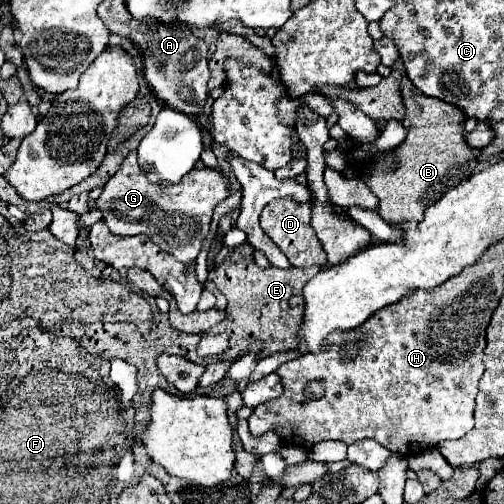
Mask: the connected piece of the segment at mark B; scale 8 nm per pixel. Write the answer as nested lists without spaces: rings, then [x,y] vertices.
[[[407,77],[401,81],[401,95],[407,107],[407,115],[403,119],[407,137],[395,149],[399,169],[387,171],[381,161],[373,161],[363,175],[363,181],[379,197],[381,219],[391,225],[419,223],[423,219],[423,211],[437,199],[441,199],[441,195],[449,187],[455,187],[457,183],[469,179],[477,165],[473,149],[465,143],[467,117],[459,107],[423,95]]]

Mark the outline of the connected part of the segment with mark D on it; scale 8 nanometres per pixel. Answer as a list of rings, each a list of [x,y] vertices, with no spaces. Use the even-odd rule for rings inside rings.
[[[275,199],[269,203],[261,213],[261,227],[271,237],[271,241],[285,253],[293,267],[311,267],[311,265],[325,265],[327,253],[321,247],[313,227],[311,227],[311,207],[295,203],[291,199]]]

